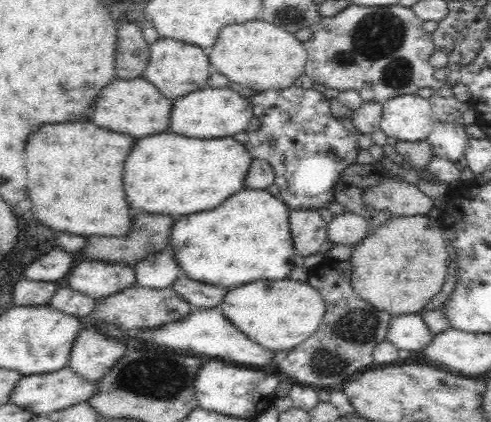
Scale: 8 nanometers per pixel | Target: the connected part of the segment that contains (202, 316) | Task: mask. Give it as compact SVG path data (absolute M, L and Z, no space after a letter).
M196 308L187 317L172 321L147 331L137 331L137 339L149 341L155 345L183 349L191 353L201 353L209 357L219 357L231 363L243 363L253 367L265 367L271 364L273 351L263 349L257 342L251 341L242 331L239 331L217 308Z

